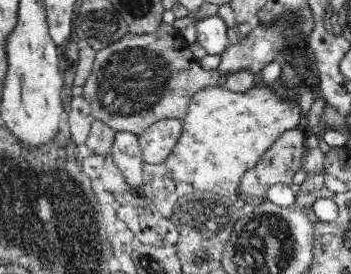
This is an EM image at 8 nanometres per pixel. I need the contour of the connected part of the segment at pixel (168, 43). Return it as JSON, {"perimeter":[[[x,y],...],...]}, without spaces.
{"perimeter":[[[162,23],[151,33],[128,32],[96,52],[92,73],[83,84],[82,95],[95,118],[85,143],[92,156],[110,156],[114,131],[141,135],[163,117],[183,120],[192,96],[218,81],[218,70],[204,70],[173,25]]]}

